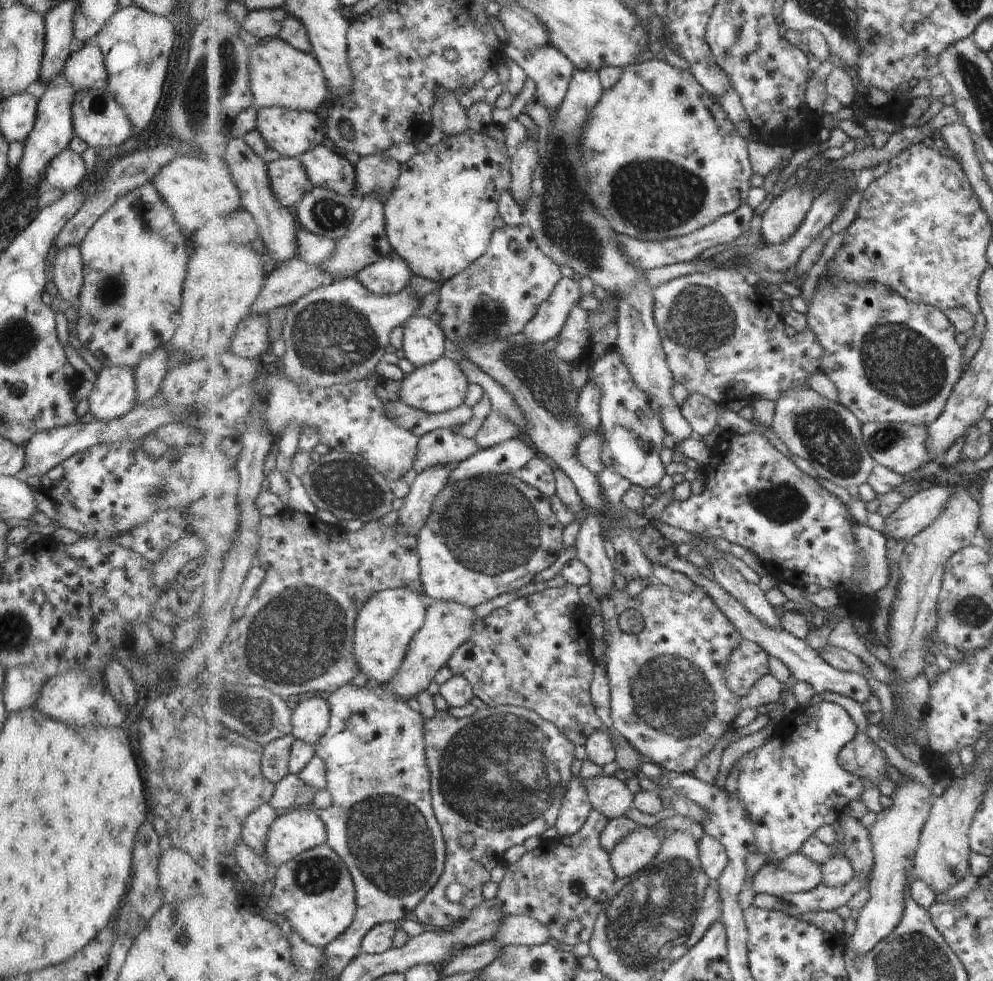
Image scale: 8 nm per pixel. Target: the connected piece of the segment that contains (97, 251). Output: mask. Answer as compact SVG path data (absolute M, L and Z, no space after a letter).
M148 181L143 185L133 188L133 190L113 202L110 208L104 214L101 214L89 230L87 230L78 248L82 261L82 286L76 299L78 306L76 309L77 322L75 322L75 336L79 339L81 345L101 363L102 368L124 365L135 369L135 366L139 364L139 360L143 360L143 358L145 358L149 352L153 352L157 346L166 344L175 333L179 319L183 280L185 280L187 262L189 262L189 255L191 254L190 240L177 225L177 222L175 222L171 208L161 200L161 196L159 196L157 190L155 190L155 186L153 186L151 181Z

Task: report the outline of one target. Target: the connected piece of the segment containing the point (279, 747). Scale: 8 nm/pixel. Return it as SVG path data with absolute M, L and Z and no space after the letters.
M293 734L273 740L264 747L262 772L277 785L290 774L290 755L296 737Z

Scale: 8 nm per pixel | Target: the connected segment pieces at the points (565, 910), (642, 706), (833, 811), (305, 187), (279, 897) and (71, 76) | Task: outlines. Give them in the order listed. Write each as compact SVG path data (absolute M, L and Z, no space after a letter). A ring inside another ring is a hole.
M594 809L578 834L551 842L543 841L535 850L526 852L516 863L508 865L495 897L499 908L503 908L503 912L509 916L524 915L543 922L547 928L551 928L553 939L559 943L573 947L582 942L589 943L594 937L597 920L606 908L607 898L610 898L619 880L611 864L610 855L603 850L599 842L609 822L610 819L605 814Z
M653 579L635 596L631 597L624 589L617 590L613 586L609 596L601 596L598 601L604 635L609 644L605 662L613 690L613 729L627 738L650 762L669 772L692 774L699 762L715 750L727 729L733 729L732 725L741 712L741 697L725 680L725 664L730 661L731 652L743 642L743 636L715 600L697 584L693 594L685 594ZM627 610L636 610L643 617L643 629L638 634L623 632L619 626L619 618Z
M821 701L810 707L799 706L790 716L784 717L777 726L777 733L767 744L745 753L733 764L737 771L738 797L749 810L751 824L755 830L759 846L756 852L765 854L767 863L781 862L800 853L805 842L814 836L821 826L835 824L851 802L859 801L865 784L857 775L845 770L839 762L839 754L846 745L855 741L859 732L855 720L839 704ZM791 743L792 751L785 748L786 744Z
M282 157L271 162L268 168L271 190L285 208L294 210L306 194L316 188L305 164L297 157Z
M328 845L307 850L274 871L275 886L266 903L271 911L281 914L289 925L295 926L309 944L325 949L355 922L358 898L354 879L341 856Z
M92 42L81 45L68 55L61 77L66 79L75 91L106 90L107 70L103 64L103 54Z

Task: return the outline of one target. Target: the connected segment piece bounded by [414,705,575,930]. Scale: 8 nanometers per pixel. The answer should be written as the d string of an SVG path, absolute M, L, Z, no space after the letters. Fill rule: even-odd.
M510 705L488 706L465 718L455 718L449 712L436 712L425 722L427 757L430 762L431 796L435 817L441 824L447 846L447 863L442 878L430 894L415 910L418 921L434 929L447 930L451 924L466 920L467 916L483 904L483 886L491 880L491 870L503 866L503 855L512 846L523 845L529 838L542 835L556 826L563 802L569 790L575 760L575 744L537 712L524 707ZM470 833L473 844L469 850L463 848L461 836ZM451 884L459 884L463 896L459 902L451 902L445 890Z

